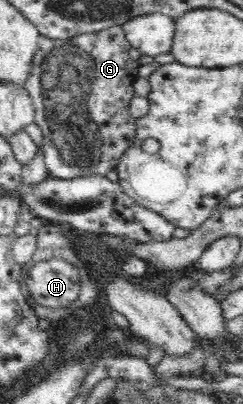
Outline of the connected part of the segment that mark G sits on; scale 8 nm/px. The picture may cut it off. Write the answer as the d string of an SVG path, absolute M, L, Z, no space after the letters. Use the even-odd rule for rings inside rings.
M112 26L96 33L84 33L67 40L53 40L40 36L29 65L25 89L32 99L35 119L44 135L44 159L50 174L57 178L105 176L115 169L128 149L133 147L136 119L130 114L134 96L132 83L138 76L141 64L128 55L128 43L121 26Z

